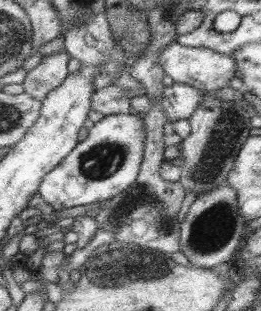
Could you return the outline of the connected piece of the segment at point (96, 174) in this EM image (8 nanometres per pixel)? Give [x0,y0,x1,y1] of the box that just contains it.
[37,113,145,209]

